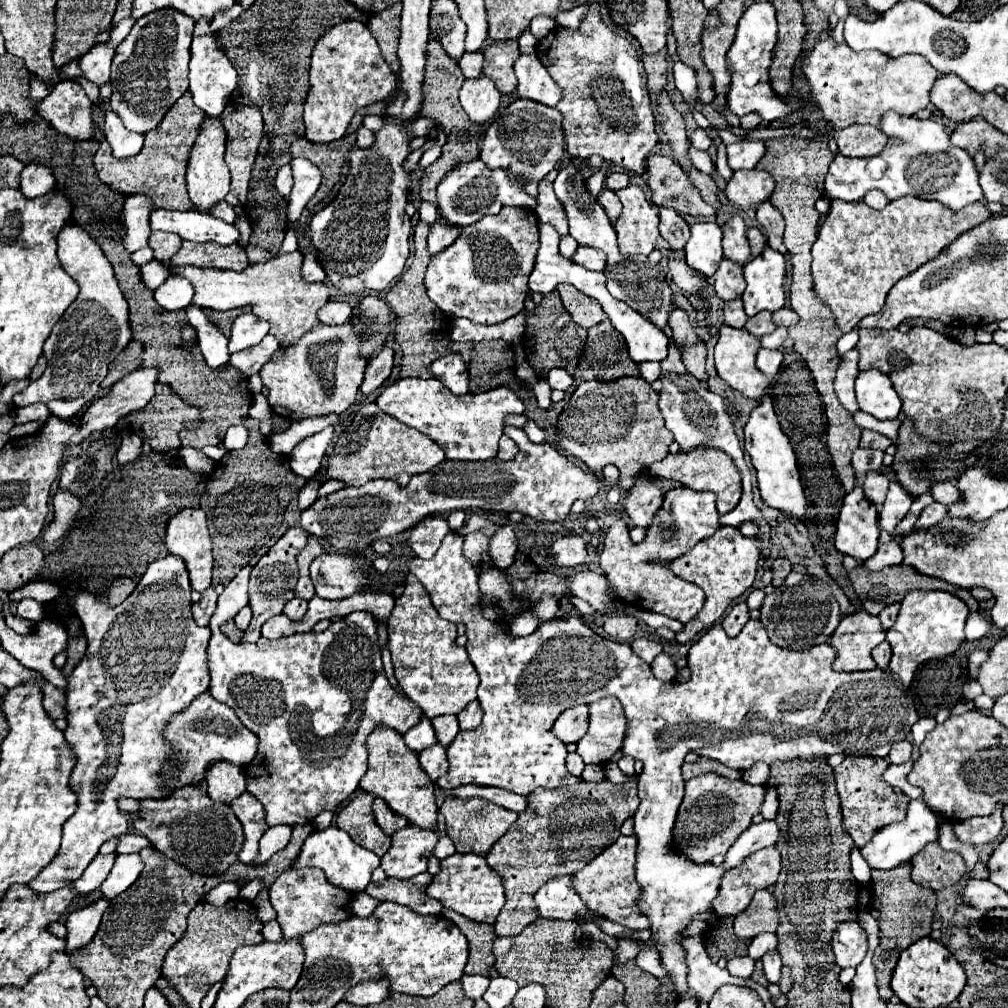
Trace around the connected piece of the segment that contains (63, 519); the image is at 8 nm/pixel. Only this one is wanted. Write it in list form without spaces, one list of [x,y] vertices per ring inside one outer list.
[[[64,489],[56,491],[52,505],[54,505],[56,515],[54,515],[54,521],[44,529],[44,543],[54,543],[68,529],[68,525],[80,511],[80,501]]]

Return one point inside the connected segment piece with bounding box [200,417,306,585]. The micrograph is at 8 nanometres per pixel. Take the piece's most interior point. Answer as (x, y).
(246, 496)

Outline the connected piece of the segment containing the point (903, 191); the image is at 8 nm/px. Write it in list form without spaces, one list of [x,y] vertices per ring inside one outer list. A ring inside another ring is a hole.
[[[888,111],[880,119],[880,129],[890,139],[900,139],[900,145],[886,147],[874,157],[850,159],[844,155],[836,155],[824,181],[824,195],[828,199],[858,201],[866,191],[880,189],[888,199],[898,199],[904,195],[936,199],[954,211],[982,199],[978,169],[972,157],[964,149],[950,143],[950,135],[946,133],[942,123],[936,123],[932,119],[914,121],[914,117],[904,117],[896,111]]]

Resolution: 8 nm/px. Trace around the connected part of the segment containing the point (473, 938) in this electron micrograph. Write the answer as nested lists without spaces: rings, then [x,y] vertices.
[[[444,909],[442,915],[454,925],[458,925],[468,939],[470,959],[464,971],[468,975],[488,975],[490,967],[494,965],[494,955],[492,955],[492,943],[496,939],[494,927],[488,923],[476,923],[464,915],[454,913],[452,909]]]

